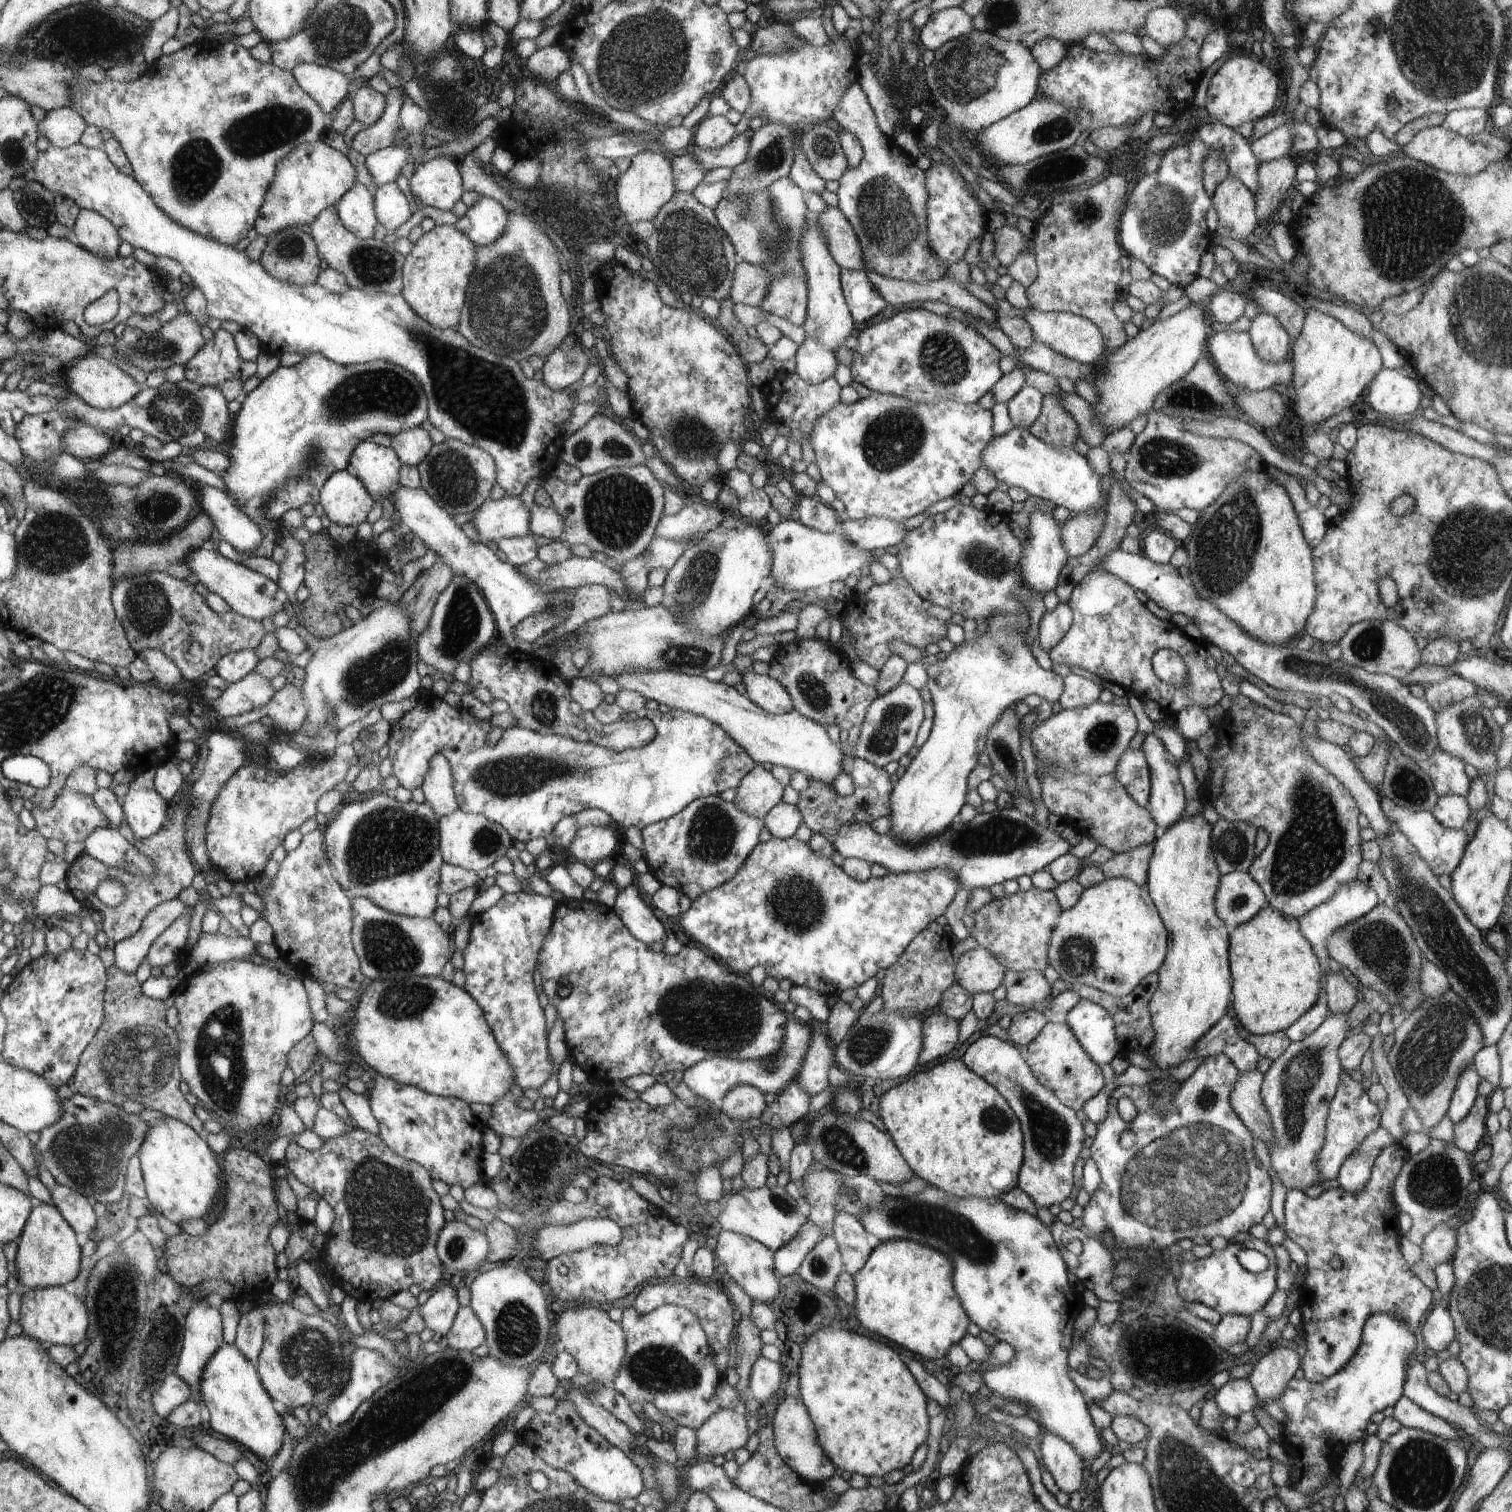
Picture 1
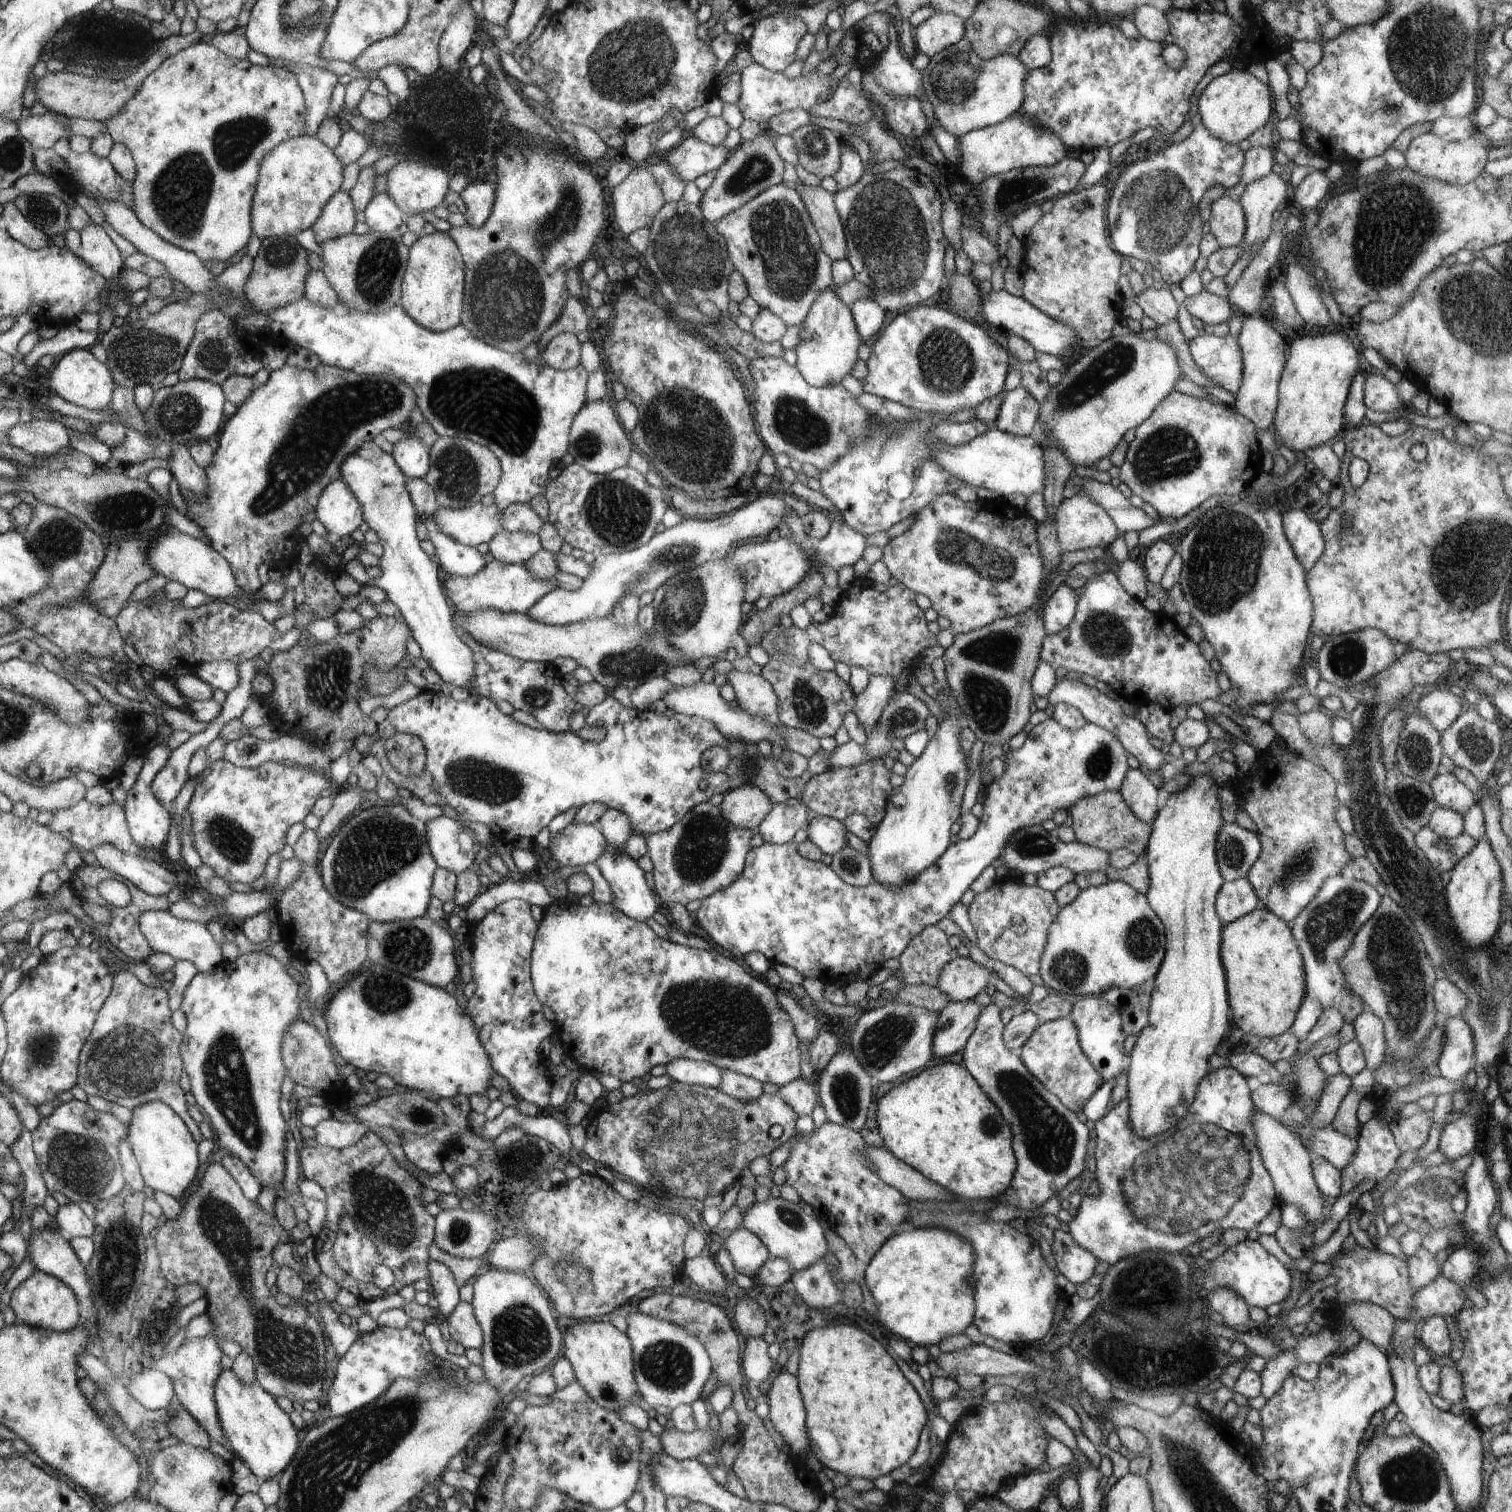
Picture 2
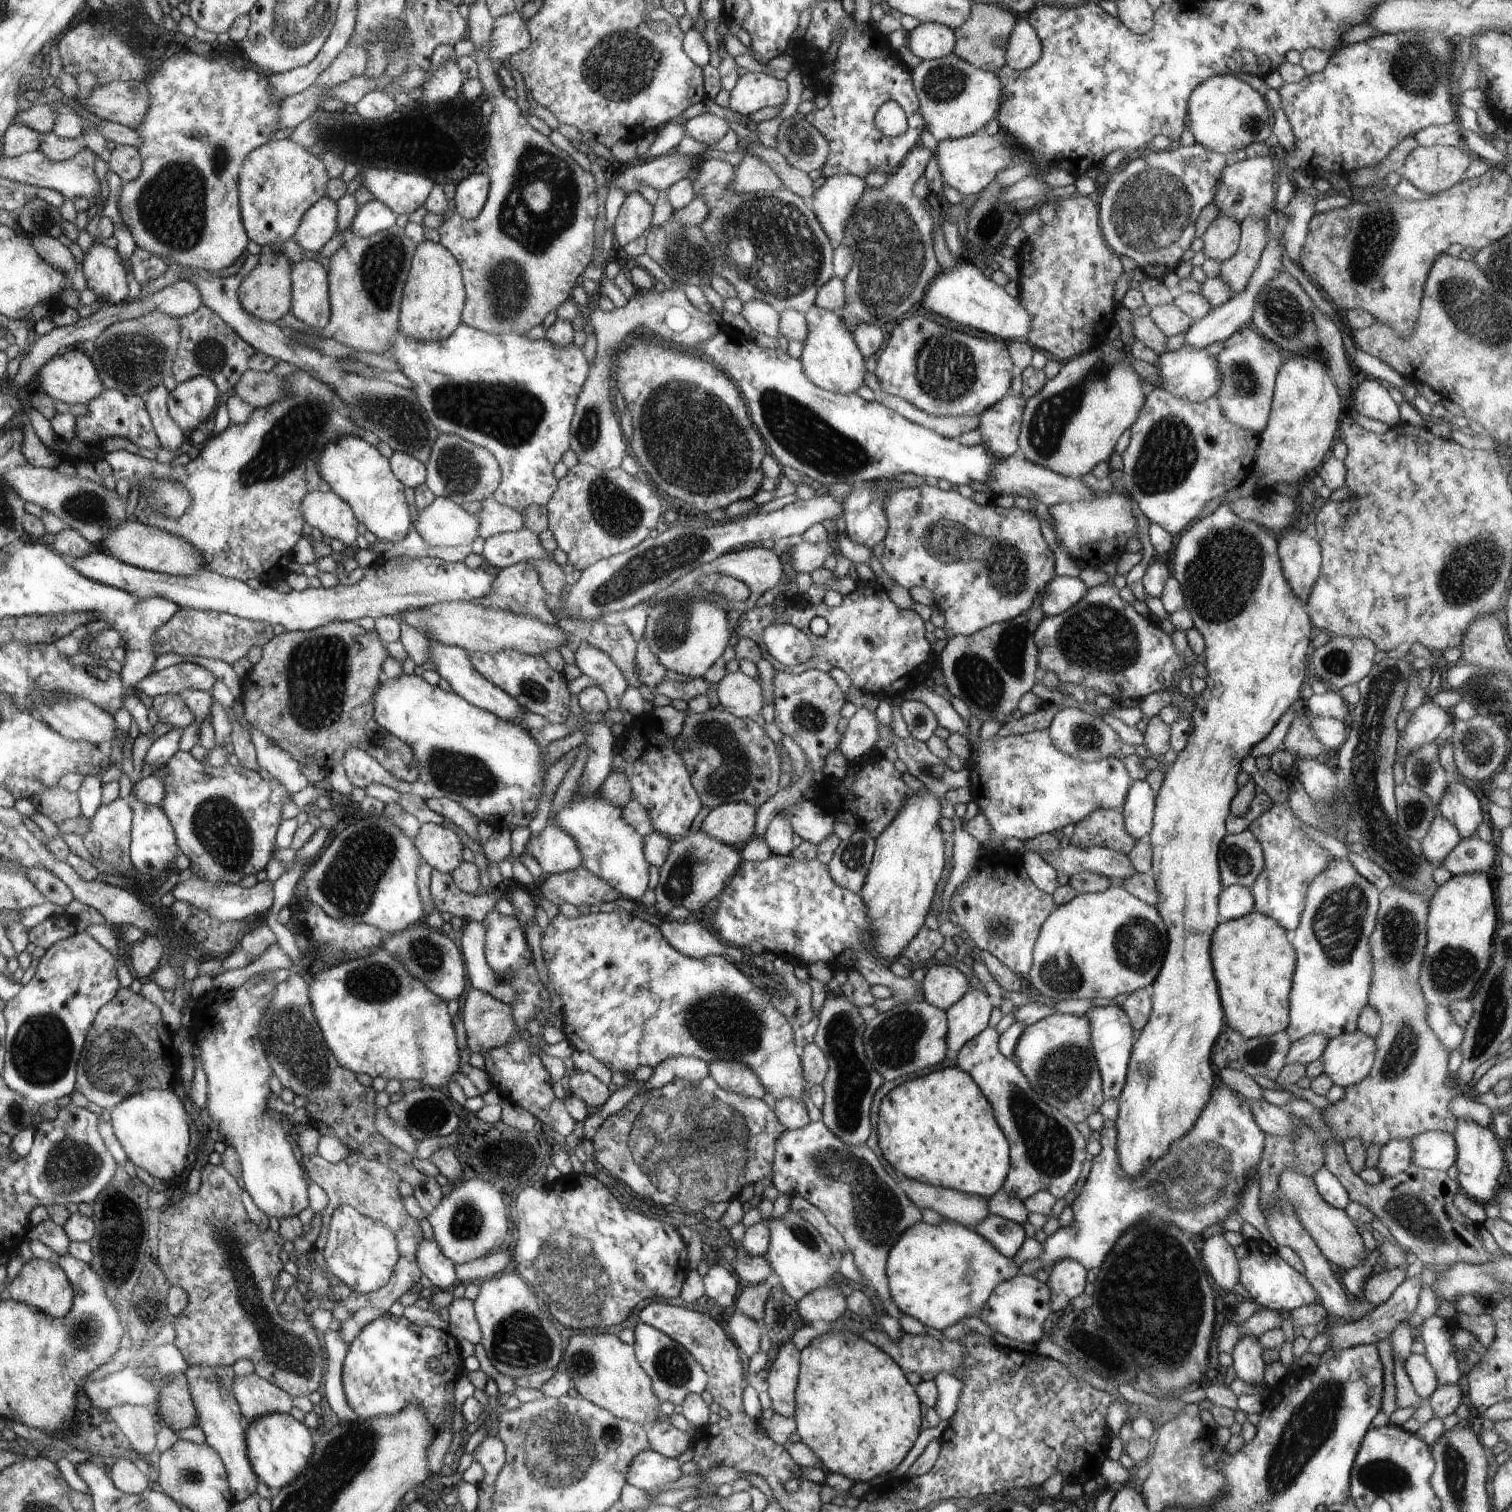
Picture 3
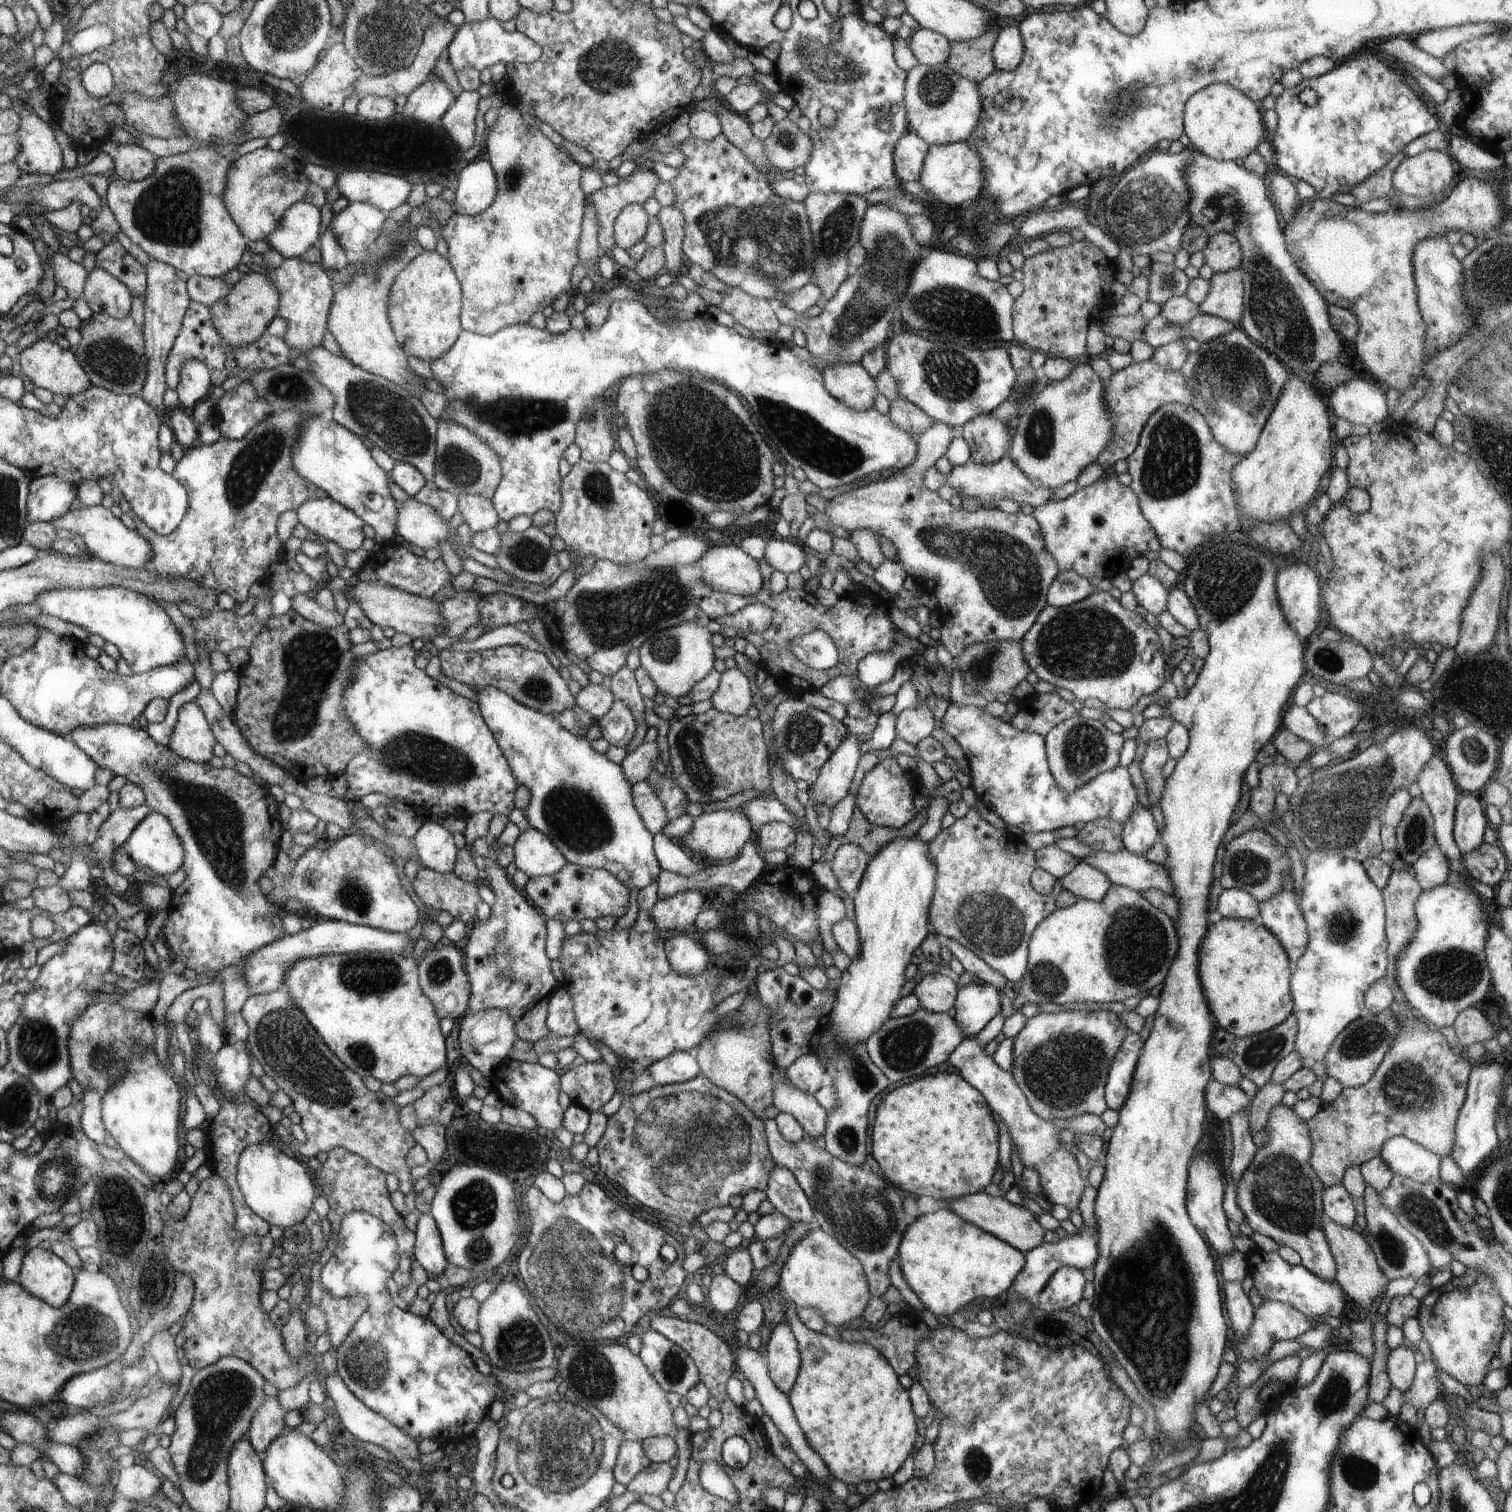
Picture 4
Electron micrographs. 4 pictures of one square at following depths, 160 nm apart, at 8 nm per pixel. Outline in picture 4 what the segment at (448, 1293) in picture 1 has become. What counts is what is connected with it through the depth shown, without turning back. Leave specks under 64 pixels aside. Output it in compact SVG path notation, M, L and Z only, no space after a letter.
M422 1213L419 1216L417 1221L416 1231L415 1231L415 1257L416 1260L430 1273L432 1278L434 1278L435 1274L441 1278L442 1284L444 1286L444 1280L442 1278L444 1267L449 1263L446 1260L443 1246L441 1243L441 1236L434 1218L432 1215L428 1213Z

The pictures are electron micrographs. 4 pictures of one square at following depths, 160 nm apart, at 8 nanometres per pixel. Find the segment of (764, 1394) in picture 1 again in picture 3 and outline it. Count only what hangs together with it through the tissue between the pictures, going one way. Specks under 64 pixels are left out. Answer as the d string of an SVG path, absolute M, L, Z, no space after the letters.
M736 1311L728 1319L728 1336L734 1340L748 1358L760 1351L760 1336L762 1336L763 1323L751 1316Z

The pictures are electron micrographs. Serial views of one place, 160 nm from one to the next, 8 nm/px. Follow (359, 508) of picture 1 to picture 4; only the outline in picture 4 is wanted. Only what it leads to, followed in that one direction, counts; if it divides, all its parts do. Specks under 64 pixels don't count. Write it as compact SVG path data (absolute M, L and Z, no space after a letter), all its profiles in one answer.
M328 496L307 500L297 515L299 524L315 533L318 540L336 542L346 552L361 548L365 522L343 503Z

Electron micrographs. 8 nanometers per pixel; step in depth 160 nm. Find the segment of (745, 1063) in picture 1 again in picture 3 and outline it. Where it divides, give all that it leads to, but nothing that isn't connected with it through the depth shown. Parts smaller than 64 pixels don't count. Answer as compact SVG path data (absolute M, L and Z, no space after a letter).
M670 1057L662 1061L653 1068L651 1077L647 1082L640 1082L640 1085L646 1083L649 1089L659 1089L668 1083L673 1083L680 1079L681 1081L699 1081L709 1074L708 1063L696 1057Z

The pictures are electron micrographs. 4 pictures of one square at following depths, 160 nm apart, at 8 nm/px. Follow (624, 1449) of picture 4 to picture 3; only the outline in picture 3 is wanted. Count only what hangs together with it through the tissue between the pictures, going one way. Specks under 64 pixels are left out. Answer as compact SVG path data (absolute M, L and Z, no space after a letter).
M648 1448L639 1452L627 1470L628 1484L645 1491L672 1482L684 1475L676 1459Z

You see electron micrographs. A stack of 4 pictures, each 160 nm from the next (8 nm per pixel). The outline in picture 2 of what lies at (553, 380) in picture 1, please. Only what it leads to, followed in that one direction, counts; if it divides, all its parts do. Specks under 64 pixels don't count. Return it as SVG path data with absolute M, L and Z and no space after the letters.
M572 333L553 336L544 348L542 357L547 365L560 370L570 370L581 364L581 343Z

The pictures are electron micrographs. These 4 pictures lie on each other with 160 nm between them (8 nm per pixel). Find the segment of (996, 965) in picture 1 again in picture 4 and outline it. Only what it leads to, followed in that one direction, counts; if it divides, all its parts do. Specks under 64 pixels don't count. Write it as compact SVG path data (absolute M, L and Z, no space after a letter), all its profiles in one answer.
M928 973L911 991L920 1002L920 1008L933 1013L948 1013L957 997L956 979L941 973Z

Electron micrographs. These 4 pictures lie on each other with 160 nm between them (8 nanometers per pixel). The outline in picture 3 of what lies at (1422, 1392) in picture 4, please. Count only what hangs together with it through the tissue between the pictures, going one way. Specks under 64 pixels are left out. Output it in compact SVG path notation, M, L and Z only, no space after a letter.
M1438 1315L1431 1316L1425 1319L1421 1330L1420 1338L1425 1346L1424 1355L1434 1369L1439 1386L1458 1384L1462 1372L1446 1320Z

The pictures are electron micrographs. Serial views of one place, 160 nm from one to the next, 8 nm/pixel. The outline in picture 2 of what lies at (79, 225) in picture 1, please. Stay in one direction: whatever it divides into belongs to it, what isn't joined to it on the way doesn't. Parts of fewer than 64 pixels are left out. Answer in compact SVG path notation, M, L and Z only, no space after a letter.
M95 224L86 227L80 233L79 256L87 266L110 281L120 279L125 262L114 242L108 238L108 234L100 225Z

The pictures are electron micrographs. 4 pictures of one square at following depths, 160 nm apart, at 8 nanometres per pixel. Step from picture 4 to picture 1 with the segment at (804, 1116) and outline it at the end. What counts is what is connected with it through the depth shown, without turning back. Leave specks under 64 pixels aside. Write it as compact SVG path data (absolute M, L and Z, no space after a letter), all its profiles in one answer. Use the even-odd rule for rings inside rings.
M583 898L557 903L555 921L539 952L539 960L546 1000L564 1020L568 1057L594 1081L622 1082L641 1074L668 1079L676 1071L684 1072L713 1057L766 1060L784 1044L786 1014L772 1000L758 994L748 978L734 974L700 948L683 946L674 956L654 952L628 932L613 908L599 902ZM559 978L568 980L572 986L566 998L559 996Z

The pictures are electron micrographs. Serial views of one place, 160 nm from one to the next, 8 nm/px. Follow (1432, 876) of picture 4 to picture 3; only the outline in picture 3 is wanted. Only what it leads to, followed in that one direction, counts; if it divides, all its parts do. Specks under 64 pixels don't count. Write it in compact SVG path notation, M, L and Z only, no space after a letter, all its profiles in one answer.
M1437 814L1426 836L1419 843L1424 858L1427 858L1434 868L1438 868L1450 851L1458 846L1460 839L1456 827L1442 815Z

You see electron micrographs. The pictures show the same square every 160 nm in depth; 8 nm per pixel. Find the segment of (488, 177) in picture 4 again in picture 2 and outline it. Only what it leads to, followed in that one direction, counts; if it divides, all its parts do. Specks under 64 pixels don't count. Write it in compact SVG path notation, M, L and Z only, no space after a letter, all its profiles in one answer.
M482 181L469 184L461 193L460 205L466 222L481 227L487 219L495 199L495 183Z

